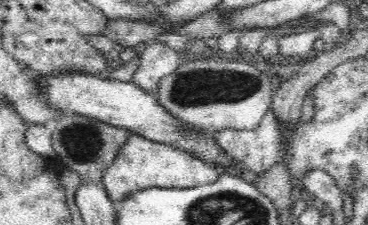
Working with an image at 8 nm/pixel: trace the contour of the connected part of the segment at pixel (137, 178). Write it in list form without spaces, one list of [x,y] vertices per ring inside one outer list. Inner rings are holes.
[[[132,133],[126,141],[126,145],[122,147],[116,160],[104,172],[101,185],[107,189],[107,194],[114,204],[122,203],[122,199],[126,199],[128,195],[132,195],[136,191],[142,191],[148,187],[162,188],[188,188],[214,183],[219,178],[220,170],[208,162],[197,159],[187,151],[177,150],[174,146],[168,146],[164,143],[158,143],[151,139],[146,139],[140,135]]]

